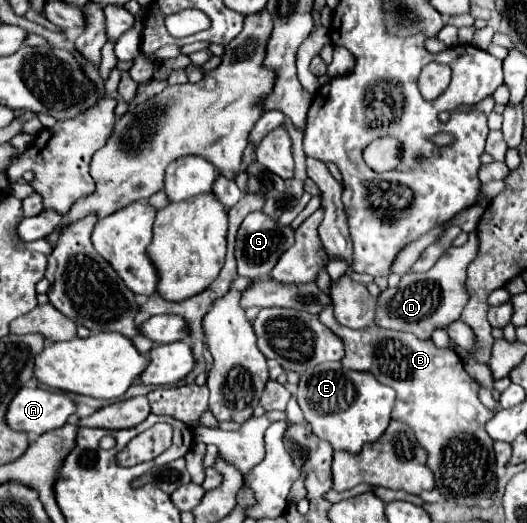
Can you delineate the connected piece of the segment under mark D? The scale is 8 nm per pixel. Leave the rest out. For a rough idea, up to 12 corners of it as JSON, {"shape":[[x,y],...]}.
{"shape":[[478,236],[376,300],[376,324],[426,340],[468,302]]}

